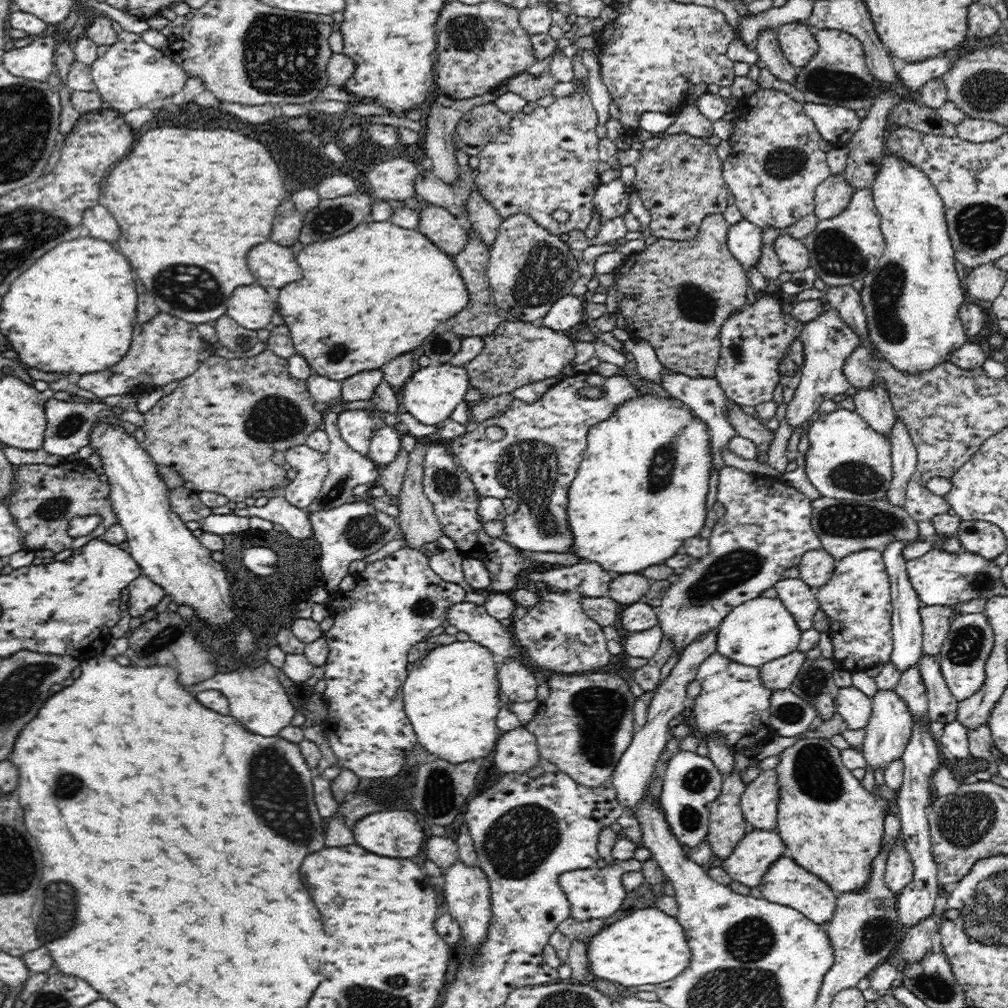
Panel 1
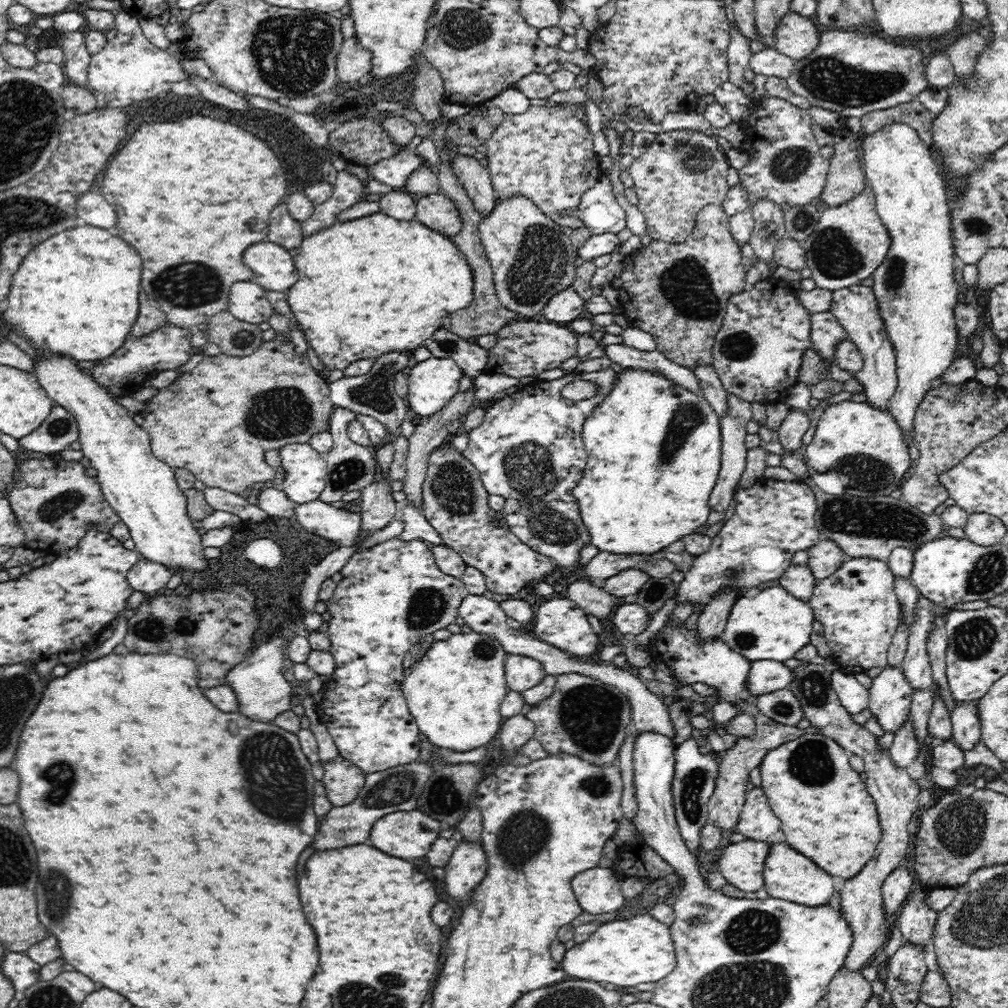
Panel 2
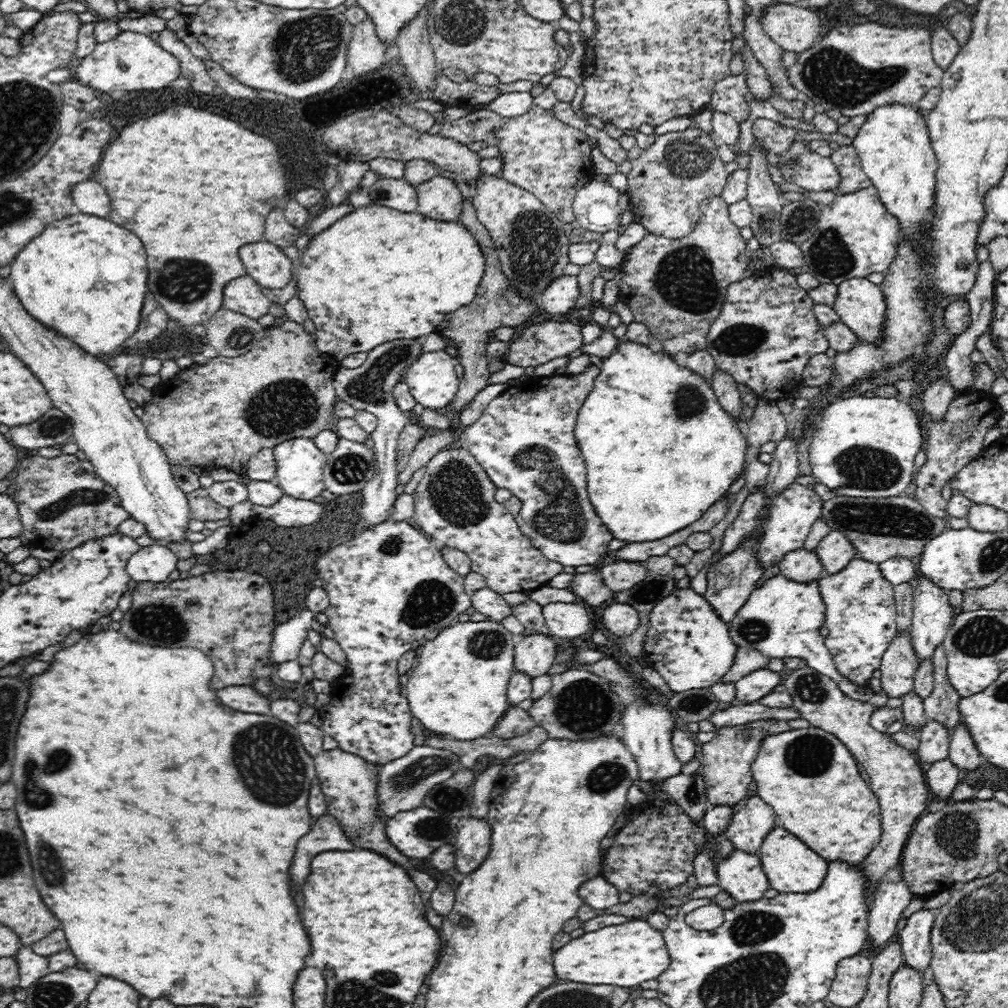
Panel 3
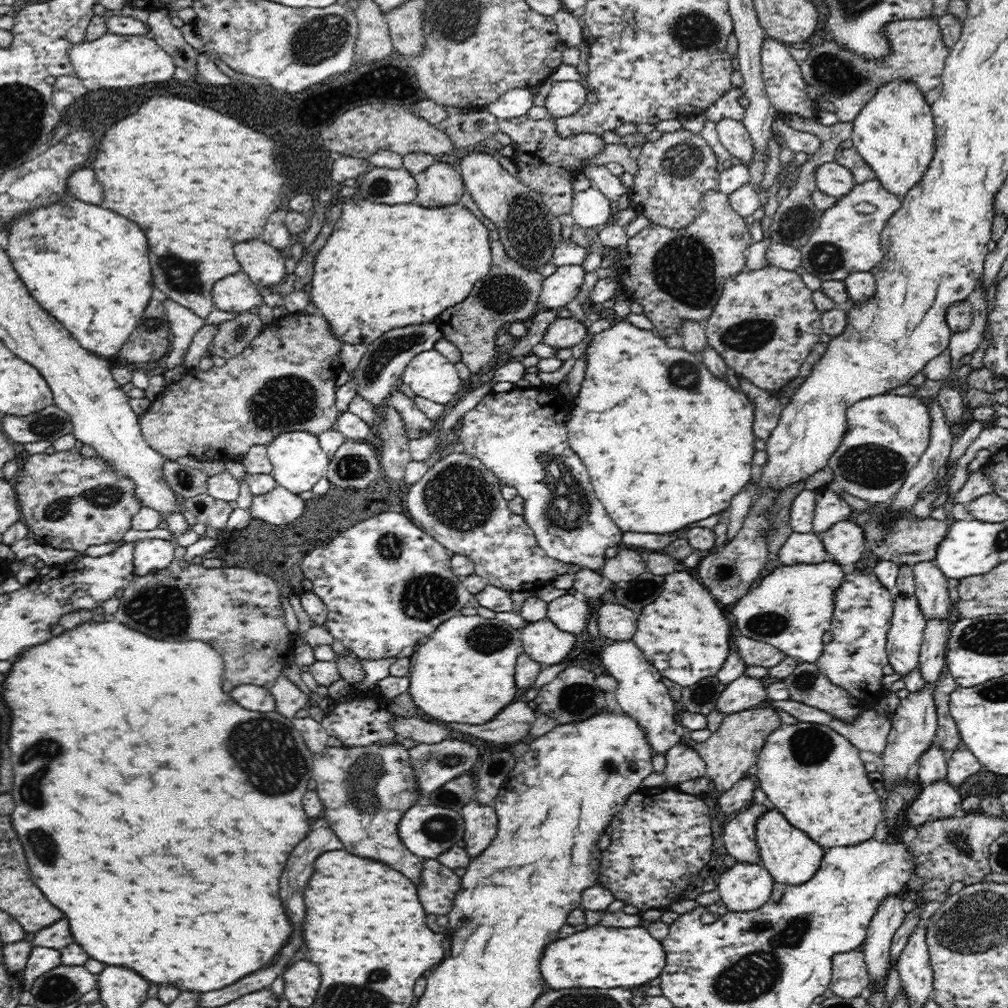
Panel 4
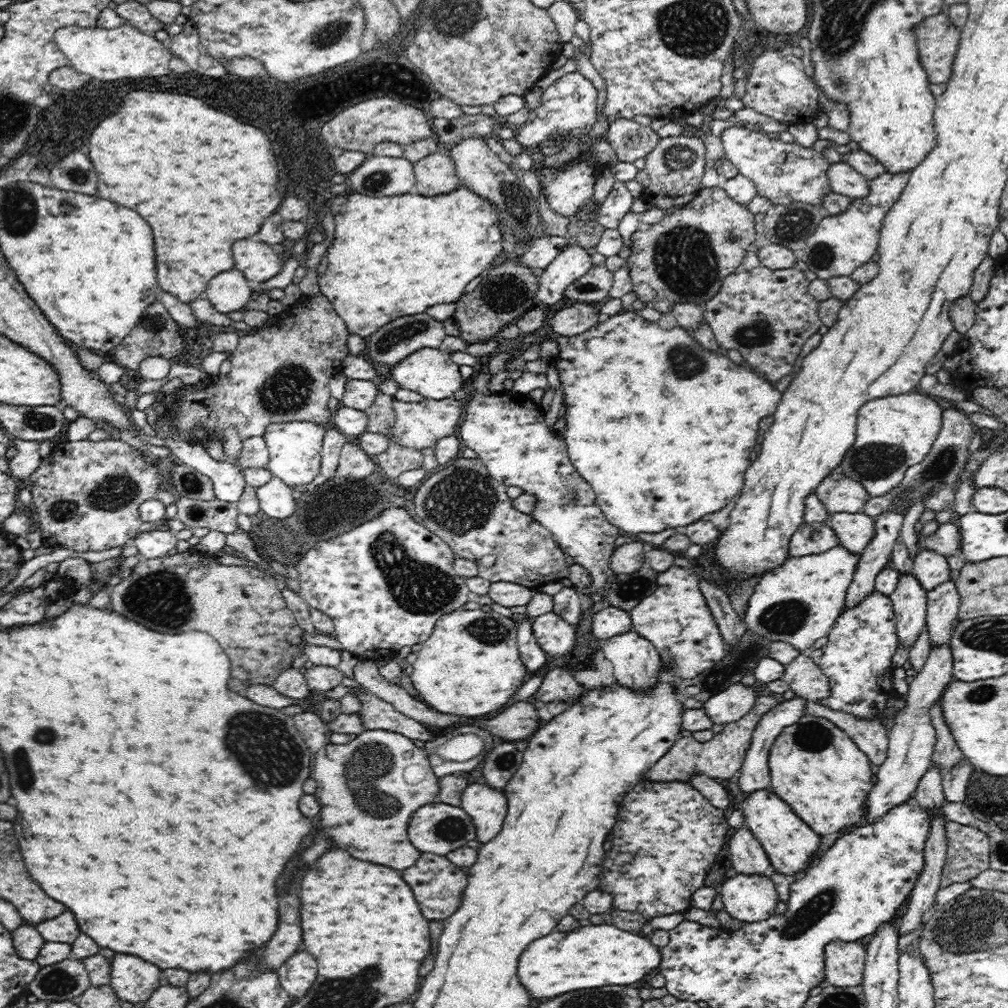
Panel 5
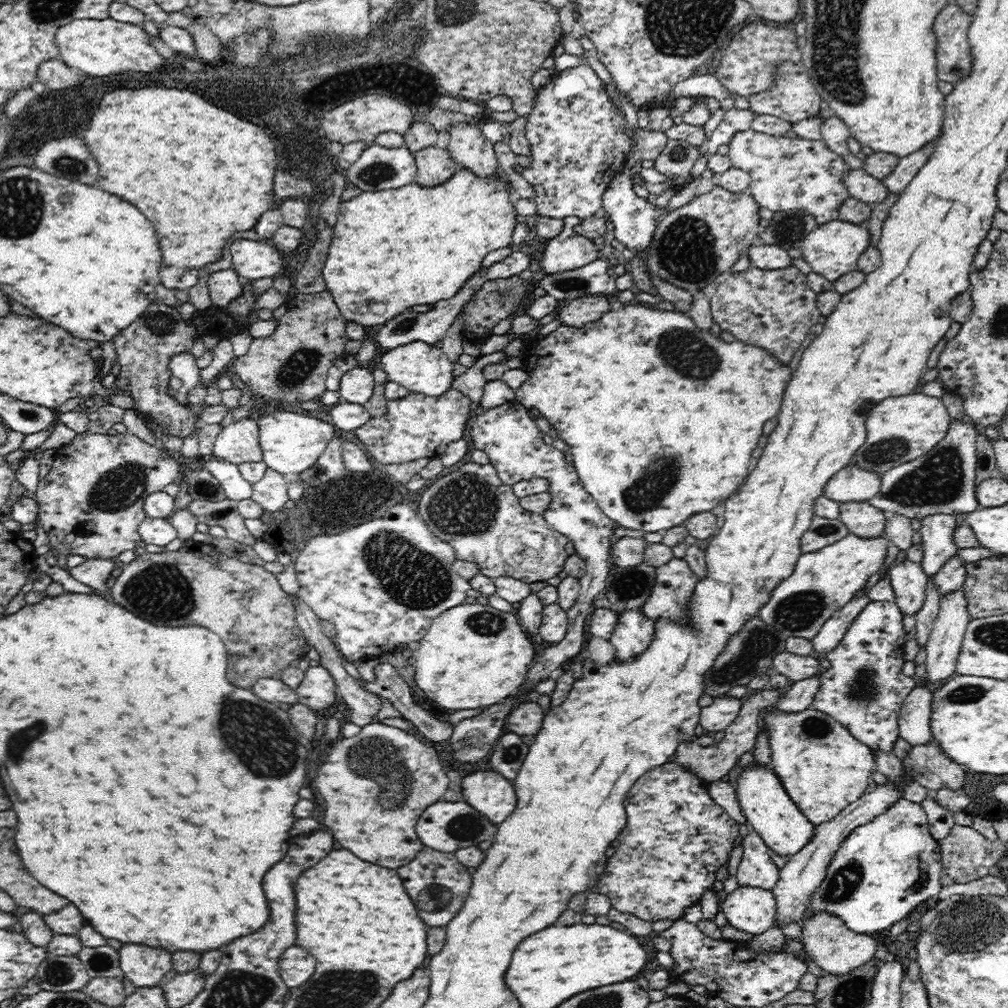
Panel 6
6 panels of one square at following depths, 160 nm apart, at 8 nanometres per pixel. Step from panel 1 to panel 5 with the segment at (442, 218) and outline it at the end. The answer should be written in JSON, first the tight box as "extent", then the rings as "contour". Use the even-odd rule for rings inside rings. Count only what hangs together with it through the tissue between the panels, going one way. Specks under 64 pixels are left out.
{"extent":[414,150,460,197],"contour":[[[446,150],[421,158],[414,167],[416,176],[414,192],[418,195],[428,197],[445,195],[460,187],[454,161]]]}

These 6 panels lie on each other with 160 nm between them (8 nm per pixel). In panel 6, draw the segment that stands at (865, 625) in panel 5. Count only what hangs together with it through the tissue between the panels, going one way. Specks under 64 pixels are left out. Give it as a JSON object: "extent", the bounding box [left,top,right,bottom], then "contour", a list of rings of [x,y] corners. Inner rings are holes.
{"extent":[812,600,917,750],"contour":[[[893,600],[870,601],[862,612],[852,620],[840,645],[825,655],[830,667],[820,672],[820,686],[818,686],[818,692],[812,701],[814,710],[835,718],[852,733],[854,738],[872,750],[892,750],[899,735],[898,715],[900,709],[904,704],[904,699],[917,685],[915,677],[906,677],[902,673],[902,665],[905,662],[902,619],[902,611]]]}

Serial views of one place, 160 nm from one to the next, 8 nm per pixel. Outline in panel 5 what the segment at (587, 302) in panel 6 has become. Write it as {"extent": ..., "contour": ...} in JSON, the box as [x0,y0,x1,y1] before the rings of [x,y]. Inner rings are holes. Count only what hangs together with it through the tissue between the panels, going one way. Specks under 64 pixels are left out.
{"extent":[551,303,599,337],"contour":[[[577,303],[570,308],[564,308],[551,317],[553,336],[575,337],[594,326],[597,326],[599,305]]]}

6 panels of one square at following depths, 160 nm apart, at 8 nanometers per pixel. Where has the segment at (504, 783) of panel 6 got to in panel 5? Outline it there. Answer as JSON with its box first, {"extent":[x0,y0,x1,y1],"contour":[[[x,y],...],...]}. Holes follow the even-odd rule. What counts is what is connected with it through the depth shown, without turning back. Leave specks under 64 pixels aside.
{"extent":[461,784,508,846],"contour":[[[469,784],[462,793],[461,807],[476,827],[476,846],[490,842],[502,830],[502,822],[508,812],[504,792],[486,784]]]}

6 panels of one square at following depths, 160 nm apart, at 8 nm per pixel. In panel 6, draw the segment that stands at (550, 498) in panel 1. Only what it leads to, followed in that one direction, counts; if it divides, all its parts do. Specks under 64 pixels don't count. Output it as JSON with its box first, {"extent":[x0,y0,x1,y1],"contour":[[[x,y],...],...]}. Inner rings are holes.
{"extent":[470,400,615,696],"contour":[[[516,400],[504,402],[494,408],[477,409],[473,411],[470,421],[470,438],[474,448],[483,450],[488,455],[488,462],[496,469],[500,480],[511,486],[520,480],[544,478],[548,481],[548,493],[551,496],[551,506],[546,515],[546,523],[558,534],[568,538],[574,545],[575,554],[584,559],[586,574],[579,580],[580,596],[574,606],[567,612],[568,630],[564,641],[546,648],[542,656],[537,657],[534,665],[530,666],[527,678],[521,688],[512,696],[522,696],[526,690],[533,690],[538,680],[557,674],[570,661],[581,653],[584,644],[586,618],[596,609],[594,598],[603,593],[607,579],[612,572],[611,550],[614,543],[615,523],[601,511],[596,499],[589,494],[580,482],[572,455],[550,446],[542,437],[536,420],[530,417],[528,408]]]}

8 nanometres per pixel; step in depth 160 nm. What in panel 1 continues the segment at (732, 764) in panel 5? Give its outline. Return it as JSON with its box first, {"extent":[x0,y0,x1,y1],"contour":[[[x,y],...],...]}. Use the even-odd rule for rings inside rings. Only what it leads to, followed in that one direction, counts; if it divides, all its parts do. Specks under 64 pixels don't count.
{"extent":[707,772,748,860],"contour":[[[738,772],[723,778],[721,794],[709,805],[711,819],[707,841],[712,854],[720,860],[728,858],[734,847],[746,836],[748,824],[740,804],[746,785],[740,781]]]}

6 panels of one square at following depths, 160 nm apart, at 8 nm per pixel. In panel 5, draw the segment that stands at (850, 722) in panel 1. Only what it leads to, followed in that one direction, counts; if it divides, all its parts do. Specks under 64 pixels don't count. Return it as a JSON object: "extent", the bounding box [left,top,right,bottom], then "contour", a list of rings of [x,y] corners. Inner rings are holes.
{"extent":[742,546,859,654],"contour":[[[836,546],[824,554],[812,554],[800,558],[789,558],[779,568],[764,574],[756,584],[754,593],[748,600],[742,622],[746,630],[762,636],[768,642],[784,642],[796,648],[801,654],[814,649],[813,645],[819,638],[828,636],[840,612],[845,608],[845,598],[851,586],[859,554],[851,554],[842,546]]]}

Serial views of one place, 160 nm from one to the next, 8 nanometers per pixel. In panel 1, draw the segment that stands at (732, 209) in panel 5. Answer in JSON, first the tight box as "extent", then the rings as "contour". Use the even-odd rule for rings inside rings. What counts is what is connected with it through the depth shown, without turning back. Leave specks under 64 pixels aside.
{"extent":[613,214,749,378],"contour":[[[709,214],[704,218],[702,224],[699,226],[698,232],[694,238],[682,241],[670,240],[668,238],[658,238],[653,244],[646,245],[646,247],[628,256],[628,258],[616,269],[613,274],[615,282],[619,286],[623,299],[619,302],[618,312],[624,318],[632,336],[648,341],[648,344],[656,351],[659,361],[665,368],[674,371],[675,373],[684,374],[690,378],[712,378],[715,376],[715,368],[718,366],[718,359],[720,358],[720,329],[728,317],[742,312],[747,305],[746,294],[748,294],[748,279],[749,274],[744,267],[736,260],[727,245],[727,234],[729,231],[729,224],[723,217],[723,214]]]}

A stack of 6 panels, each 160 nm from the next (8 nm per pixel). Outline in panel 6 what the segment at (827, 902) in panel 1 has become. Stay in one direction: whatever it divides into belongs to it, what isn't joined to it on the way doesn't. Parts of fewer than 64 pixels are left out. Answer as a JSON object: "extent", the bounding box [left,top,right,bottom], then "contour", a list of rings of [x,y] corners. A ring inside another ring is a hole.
{"extent":[735,765,815,858],"contour":[[[760,765],[746,768],[740,774],[737,783],[735,792],[744,819],[750,830],[758,833],[770,850],[790,858],[812,840],[815,824],[812,824],[798,809],[771,768],[766,769]]]}

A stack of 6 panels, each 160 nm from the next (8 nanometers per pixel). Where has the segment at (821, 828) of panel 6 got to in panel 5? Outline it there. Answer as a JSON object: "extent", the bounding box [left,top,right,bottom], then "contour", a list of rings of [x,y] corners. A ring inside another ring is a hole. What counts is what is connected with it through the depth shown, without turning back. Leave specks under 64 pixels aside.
{"extent":[865,646,954,820],"contour":[[[949,646],[934,648],[923,664],[922,670],[916,674],[909,684],[904,697],[905,706],[894,716],[894,724],[888,730],[889,744],[886,760],[879,765],[878,782],[865,800],[867,813],[865,820],[874,820],[876,816],[885,815],[896,805],[905,803],[914,795],[920,778],[926,774],[932,763],[935,749],[936,731],[931,721],[930,709],[939,702],[946,687],[954,680],[952,674],[952,654]]]}

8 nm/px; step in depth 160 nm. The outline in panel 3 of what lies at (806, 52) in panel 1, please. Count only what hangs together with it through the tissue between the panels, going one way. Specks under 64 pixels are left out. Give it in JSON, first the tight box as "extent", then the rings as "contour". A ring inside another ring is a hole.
{"extent":[759,3,820,54],"contour":[[[776,3],[759,17],[764,32],[783,51],[802,54],[820,40],[820,19],[808,6]]]}

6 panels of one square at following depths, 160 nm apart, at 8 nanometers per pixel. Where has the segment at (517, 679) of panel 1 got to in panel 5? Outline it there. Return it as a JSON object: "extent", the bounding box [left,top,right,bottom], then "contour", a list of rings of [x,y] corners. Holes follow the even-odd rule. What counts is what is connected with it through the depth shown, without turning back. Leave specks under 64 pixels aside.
{"extent":[532,611,577,657],"contour":[[[554,611],[532,619],[532,633],[548,657],[566,656],[575,648],[577,641],[576,628]]]}

